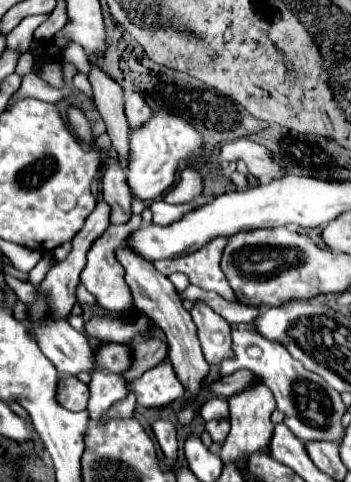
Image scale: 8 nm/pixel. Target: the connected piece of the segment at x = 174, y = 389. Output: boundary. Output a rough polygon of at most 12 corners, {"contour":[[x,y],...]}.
{"contour":[[169,362],[127,388],[137,406],[165,408],[185,392]]}

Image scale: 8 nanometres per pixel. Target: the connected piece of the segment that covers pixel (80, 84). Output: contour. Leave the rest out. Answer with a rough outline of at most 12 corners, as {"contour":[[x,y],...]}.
{"contour":[[77,73],[72,86],[93,98],[91,84],[85,74]]}

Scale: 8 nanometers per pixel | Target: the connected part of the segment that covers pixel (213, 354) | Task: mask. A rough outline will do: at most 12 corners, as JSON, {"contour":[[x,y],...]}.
{"contour":[[203,302],[191,316],[209,364],[233,356],[231,324]]}

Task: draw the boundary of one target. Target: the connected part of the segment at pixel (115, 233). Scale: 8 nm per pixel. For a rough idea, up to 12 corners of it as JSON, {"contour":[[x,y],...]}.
{"contour":[[109,226],[95,240],[81,284],[115,314],[133,306],[115,248],[141,226]]}

